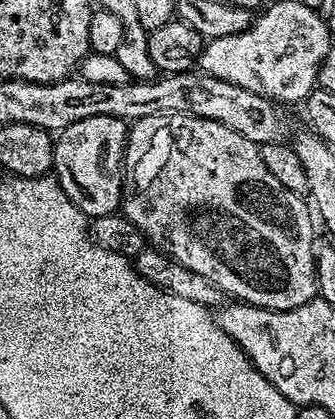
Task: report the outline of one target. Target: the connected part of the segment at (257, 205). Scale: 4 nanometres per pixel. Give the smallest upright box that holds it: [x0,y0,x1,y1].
[119,114,317,310]

